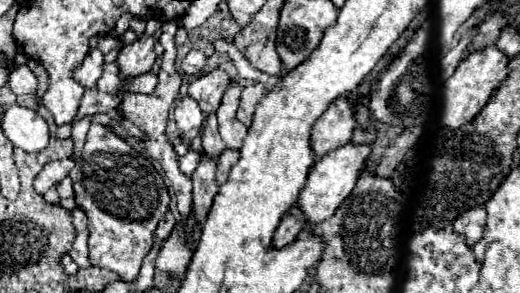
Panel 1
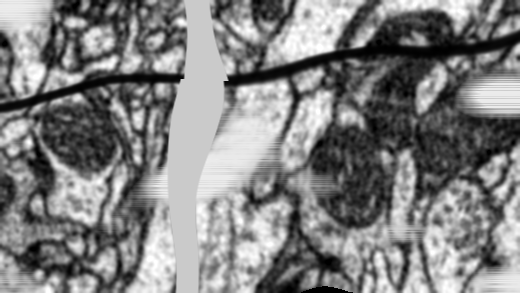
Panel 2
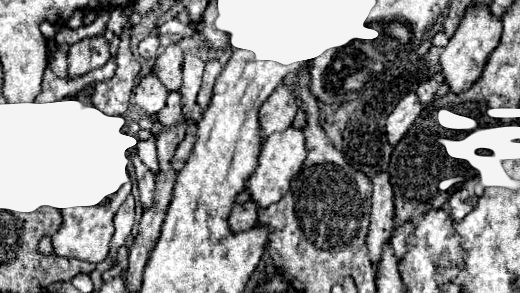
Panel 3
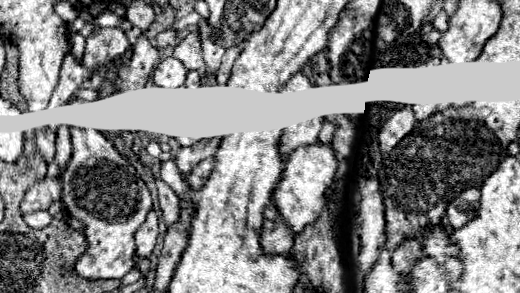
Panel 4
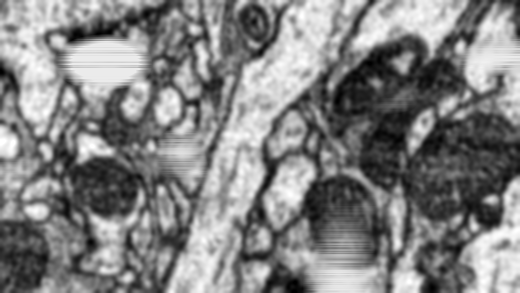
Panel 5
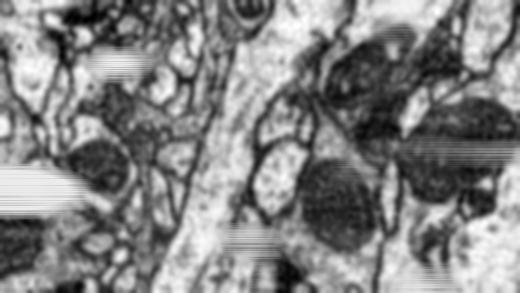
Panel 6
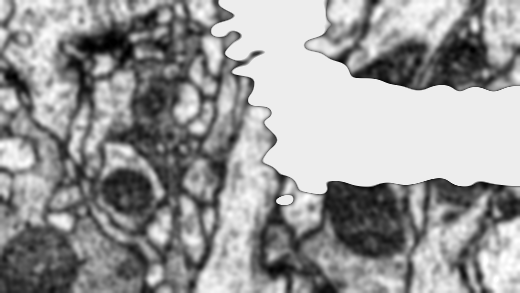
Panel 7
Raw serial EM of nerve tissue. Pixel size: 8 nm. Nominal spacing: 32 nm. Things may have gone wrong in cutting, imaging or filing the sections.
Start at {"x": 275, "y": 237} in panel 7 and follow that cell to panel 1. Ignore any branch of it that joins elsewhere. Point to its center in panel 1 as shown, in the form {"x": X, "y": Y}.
{"x": 288, "y": 231}

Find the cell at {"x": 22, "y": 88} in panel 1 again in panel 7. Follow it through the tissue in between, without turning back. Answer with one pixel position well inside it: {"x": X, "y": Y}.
{"x": 7, "y": 98}

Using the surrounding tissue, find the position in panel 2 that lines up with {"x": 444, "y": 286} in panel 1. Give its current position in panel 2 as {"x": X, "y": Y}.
{"x": 467, "y": 229}

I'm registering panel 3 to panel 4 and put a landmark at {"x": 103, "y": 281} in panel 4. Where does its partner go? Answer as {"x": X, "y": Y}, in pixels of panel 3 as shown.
{"x": 81, "y": 262}

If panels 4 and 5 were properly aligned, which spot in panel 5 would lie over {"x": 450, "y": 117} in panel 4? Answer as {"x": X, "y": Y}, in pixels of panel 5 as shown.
{"x": 471, "y": 113}

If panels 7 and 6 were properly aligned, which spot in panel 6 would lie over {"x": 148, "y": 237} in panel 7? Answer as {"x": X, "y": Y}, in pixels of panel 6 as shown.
{"x": 117, "y": 213}

